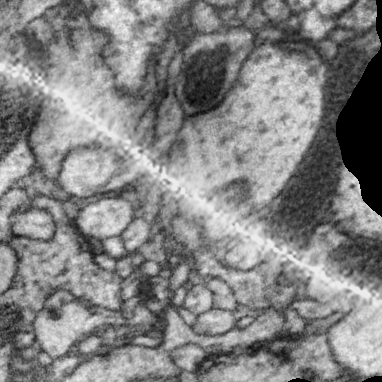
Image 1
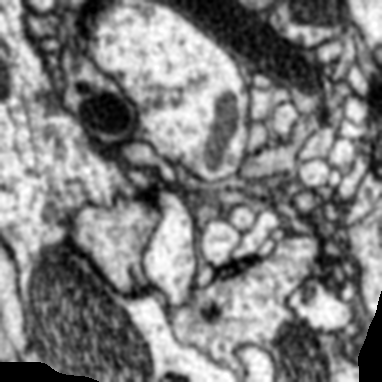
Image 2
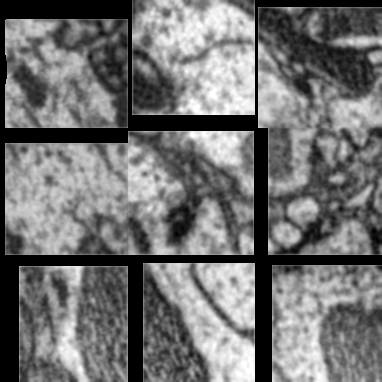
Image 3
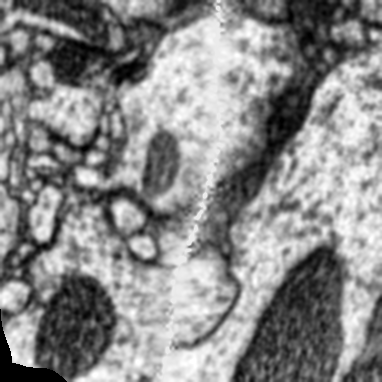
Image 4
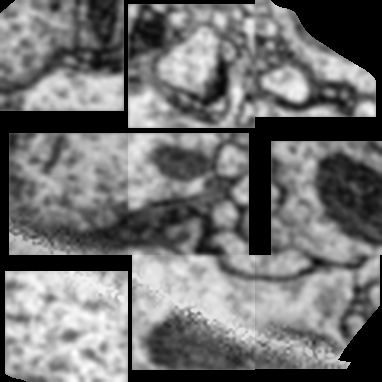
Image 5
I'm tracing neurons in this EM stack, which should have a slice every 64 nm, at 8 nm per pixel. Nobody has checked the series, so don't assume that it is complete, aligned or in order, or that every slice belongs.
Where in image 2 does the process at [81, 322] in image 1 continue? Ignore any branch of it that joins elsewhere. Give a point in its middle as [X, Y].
[315, 305]

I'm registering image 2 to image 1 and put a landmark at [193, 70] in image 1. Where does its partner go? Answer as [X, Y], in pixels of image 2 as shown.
[97, 120]

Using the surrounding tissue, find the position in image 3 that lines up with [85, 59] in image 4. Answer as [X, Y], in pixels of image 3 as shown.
[340, 69]

